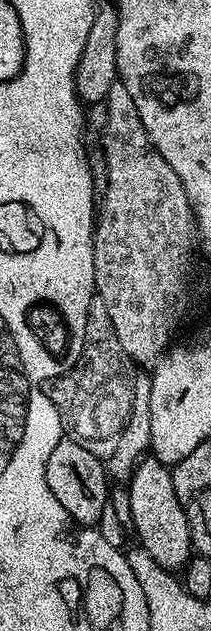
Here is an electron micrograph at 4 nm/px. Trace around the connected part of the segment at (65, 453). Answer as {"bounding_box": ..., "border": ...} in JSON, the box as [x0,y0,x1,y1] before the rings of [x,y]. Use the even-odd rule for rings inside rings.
{"bounding_box":[46,436,110,528],"border":[[[64,436],[56,444],[56,448],[52,448],[52,456],[48,456],[46,479],[52,496],[60,500],[60,508],[68,512],[75,524],[82,528],[99,525],[101,513],[104,512],[110,496],[107,467],[99,455],[88,452],[88,448],[80,448],[80,444]]]}

